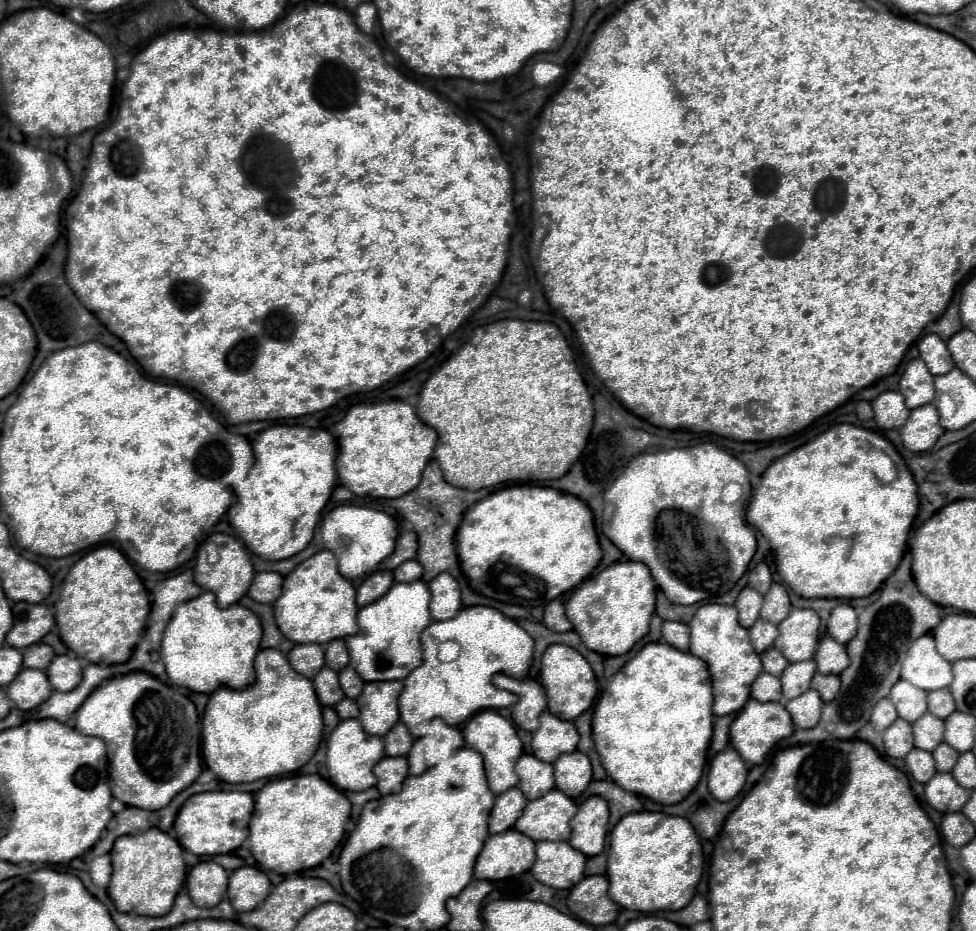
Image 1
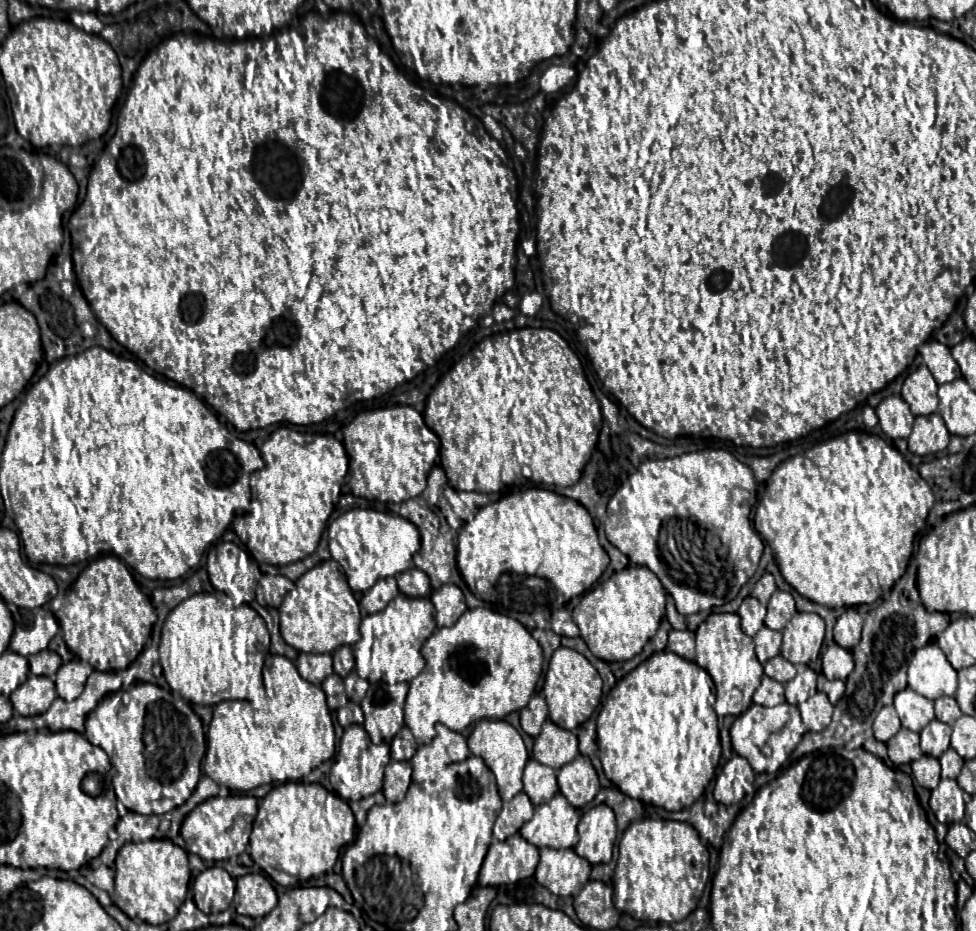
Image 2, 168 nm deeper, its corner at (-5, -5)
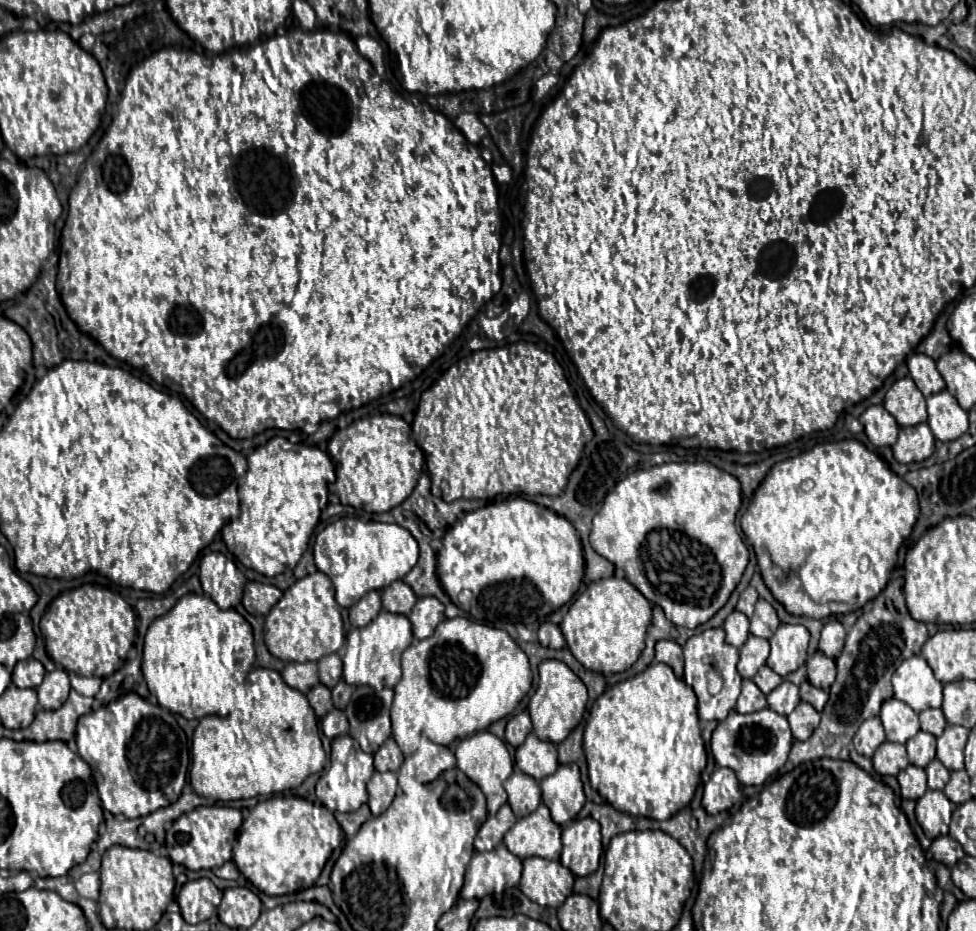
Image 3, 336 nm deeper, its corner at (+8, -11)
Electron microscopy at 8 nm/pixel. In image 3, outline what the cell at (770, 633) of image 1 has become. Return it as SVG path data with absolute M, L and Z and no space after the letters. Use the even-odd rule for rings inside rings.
M749 636L749 640L743 644L739 652L741 658L737 664L737 672L741 674L741 678L753 678L769 658L769 642L765 638Z

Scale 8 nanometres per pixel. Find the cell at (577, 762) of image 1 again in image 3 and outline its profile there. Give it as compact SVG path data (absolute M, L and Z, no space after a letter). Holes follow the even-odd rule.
M565 764L555 774L539 782L543 804L551 810L551 820L559 826L569 824L577 818L585 804L583 782L577 764Z

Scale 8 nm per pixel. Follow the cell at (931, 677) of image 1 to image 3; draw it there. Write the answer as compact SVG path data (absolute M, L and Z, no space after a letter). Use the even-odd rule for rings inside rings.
M923 656L907 658L893 674L895 698L909 704L915 712L941 706L943 684L933 676L933 670Z

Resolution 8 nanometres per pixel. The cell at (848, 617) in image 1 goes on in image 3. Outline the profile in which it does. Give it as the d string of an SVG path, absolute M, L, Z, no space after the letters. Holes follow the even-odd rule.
M829 620L823 630L821 630L821 640L819 640L819 650L829 656L829 658L837 658L843 650L845 644L845 628L839 620Z

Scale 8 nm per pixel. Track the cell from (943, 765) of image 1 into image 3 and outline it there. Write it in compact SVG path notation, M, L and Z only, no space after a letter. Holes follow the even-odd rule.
M933 760L925 768L925 772L927 772L927 782L929 782L931 790L943 790L945 784L949 782L949 770L939 760Z

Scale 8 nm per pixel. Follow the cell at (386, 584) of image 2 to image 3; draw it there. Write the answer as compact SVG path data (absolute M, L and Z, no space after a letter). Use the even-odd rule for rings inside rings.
M373 590L373 592L367 592L357 604L349 608L349 622L353 626L365 626L379 612L381 612L381 598L379 598L379 592Z

